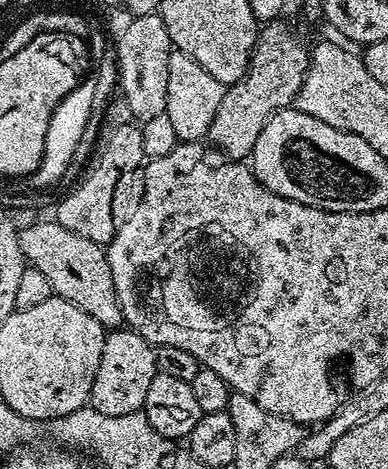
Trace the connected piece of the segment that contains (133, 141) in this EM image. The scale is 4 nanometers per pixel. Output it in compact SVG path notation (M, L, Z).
M133 122L112 131L102 140L103 152L95 164L90 164L91 172L84 174L72 186L72 191L55 207L54 222L65 225L65 229L76 231L81 237L89 237L89 241L106 245L115 236L117 218L115 219L115 190L119 187L119 178L123 171L138 172L144 166L145 156L141 145L141 126Z

